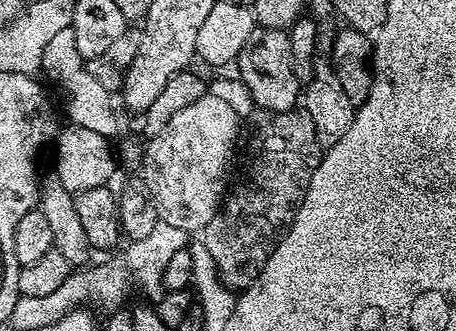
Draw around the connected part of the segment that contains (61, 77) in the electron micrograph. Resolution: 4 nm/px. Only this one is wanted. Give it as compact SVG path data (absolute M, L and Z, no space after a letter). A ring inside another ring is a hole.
M70 26L64 28L64 32L52 36L52 41L44 47L41 73L47 74L62 89L62 94L66 97L66 114L70 117L67 119L73 125L88 127L90 131L106 138L114 136L118 130L118 114L110 110L111 95L92 77L92 72L88 72L86 59L76 49L76 36Z

